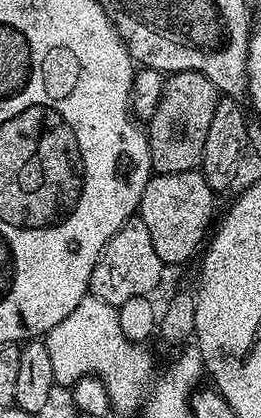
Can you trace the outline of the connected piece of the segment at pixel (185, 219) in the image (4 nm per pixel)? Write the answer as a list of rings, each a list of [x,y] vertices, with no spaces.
[[[197,169],[183,173],[154,174],[149,178],[143,189],[139,218],[143,225],[147,225],[151,241],[155,244],[155,253],[159,253],[162,263],[185,263],[202,250],[214,222],[213,198],[215,192]]]

